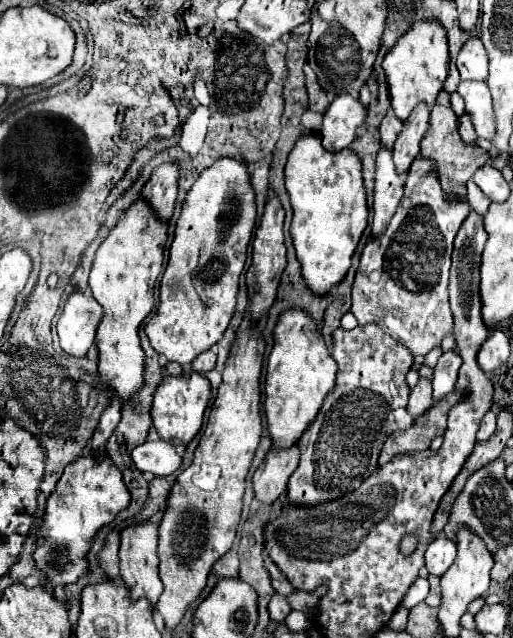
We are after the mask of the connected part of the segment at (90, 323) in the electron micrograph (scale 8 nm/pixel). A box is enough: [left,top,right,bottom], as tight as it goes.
[56,291,102,357]

